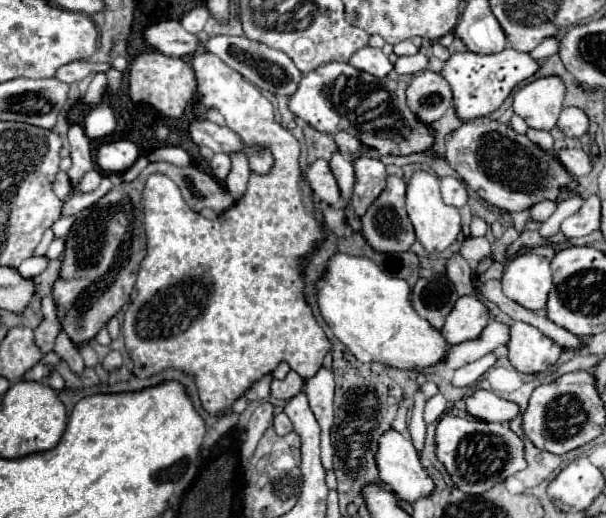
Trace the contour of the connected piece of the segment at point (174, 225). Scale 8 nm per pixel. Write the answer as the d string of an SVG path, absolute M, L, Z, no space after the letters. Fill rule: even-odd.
M195 55L193 61L193 71L195 71L195 77L197 77L197 95L199 95L199 101L207 107L207 109L217 109L219 113L223 113L225 121L227 121L227 127L237 131L237 135L241 135L241 141L243 143L249 143L249 147L269 147L271 155L273 155L273 171L269 171L269 175L251 175L249 177L249 185L247 185L247 191L243 193L243 197L239 201L235 201L227 211L223 211L217 219L205 219L201 213L189 209L189 205L181 199L181 193L179 193L179 187L167 177L167 175L161 175L161 173L151 173L147 177L147 183L145 183L145 191L143 191L143 201L145 201L145 233L147 233L147 259L143 259L141 263L141 269L139 269L139 275L137 275L137 283L135 283L135 289L131 293L131 303L125 311L125 319L123 319L123 337L125 337L125 347L127 347L127 353L133 361L133 373L137 377L151 377L155 373L159 373L161 369L165 367L179 367L187 373L191 373L195 377L195 383L199 387L199 397L201 397L201 403L203 403L203 409L211 415L217 415L217 413L223 413L223 411L229 411L231 405L255 383L259 381L261 377L269 375L279 361L287 361L291 365L291 369L295 369L303 379L309 379L313 377L321 363L323 363L323 357L327 355L327 351L331 349L331 343L325 335L325 331L321 329L321 325L317 323L315 315L313 315L313 309L311 305L305 301L305 257L311 255L323 241L325 241L325 227L323 227L323 213L319 209L319 203L315 201L315 195L313 195L313 189L309 187L309 183L305 181L305 175L299 167L299 155L301 155L301 149L299 149L299 141L293 137L293 133L285 127L281 127L277 121L275 121L275 113L273 113L273 105L271 101L255 87L251 85L249 81L245 81L237 71L229 69L219 57L211 57L211 55Z

